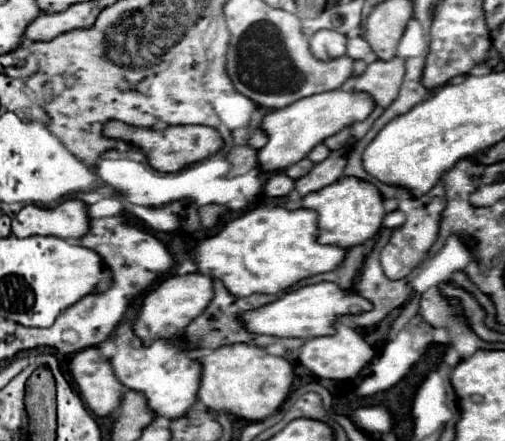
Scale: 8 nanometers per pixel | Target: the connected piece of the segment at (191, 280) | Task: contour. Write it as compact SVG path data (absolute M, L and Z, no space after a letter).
M199 273L173 275L173 277L165 279L161 285L157 285L145 297L143 307L133 323L133 329L145 345L149 345L151 341L161 339L161 337L173 337L173 335L181 333L187 327L187 323L191 323L191 319L195 319L195 315L203 313L203 307L207 307L207 303L211 303L211 295L215 295L215 293L213 293L213 279L209 275L199 275Z

